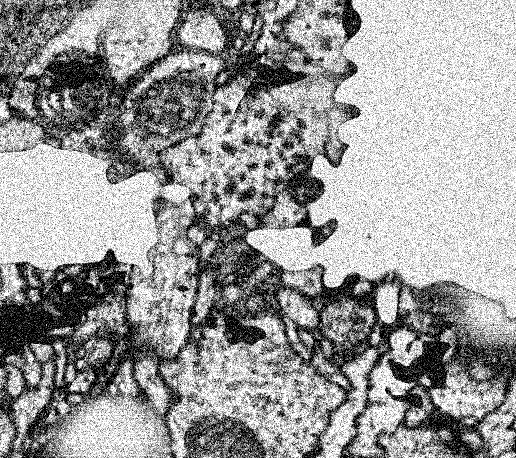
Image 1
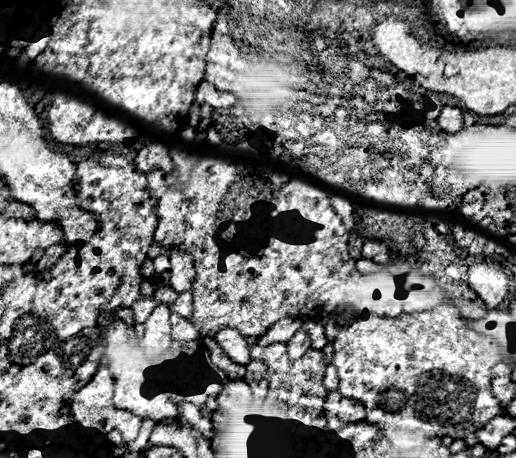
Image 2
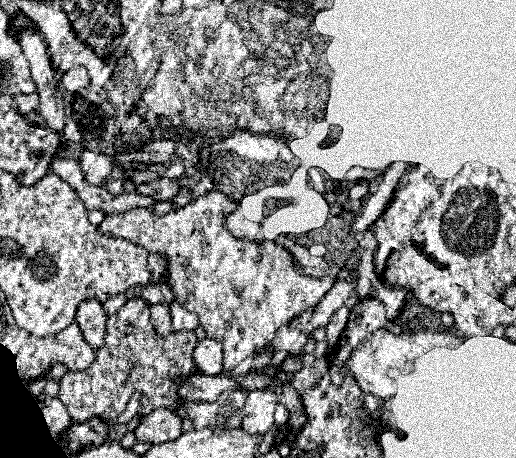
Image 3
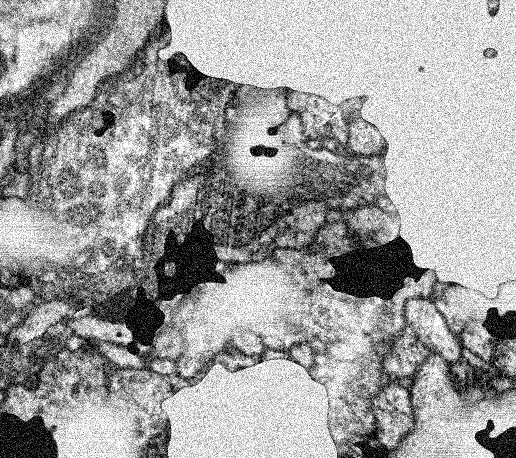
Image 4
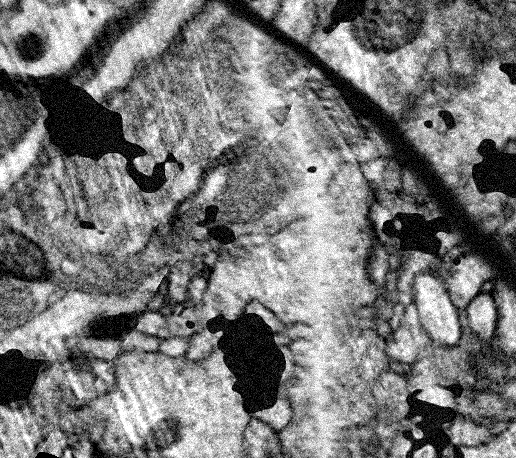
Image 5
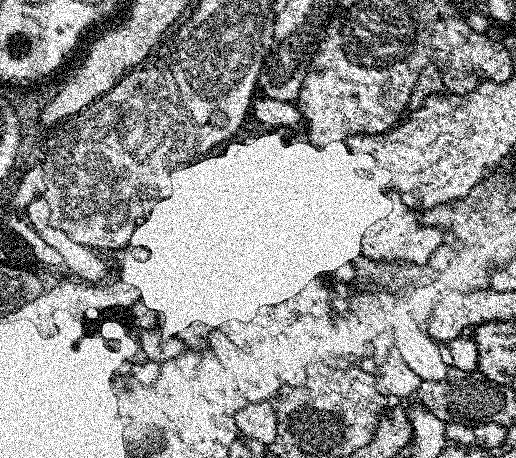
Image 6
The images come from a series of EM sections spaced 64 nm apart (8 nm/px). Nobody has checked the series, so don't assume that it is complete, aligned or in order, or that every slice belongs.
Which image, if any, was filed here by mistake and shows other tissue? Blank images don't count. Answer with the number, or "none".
1

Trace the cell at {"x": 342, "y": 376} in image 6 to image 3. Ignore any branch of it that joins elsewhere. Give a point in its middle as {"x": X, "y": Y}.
{"x": 135, "y": 360}

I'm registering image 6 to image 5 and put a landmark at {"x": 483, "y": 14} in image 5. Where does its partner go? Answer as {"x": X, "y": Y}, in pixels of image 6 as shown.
{"x": 473, "y": 34}

